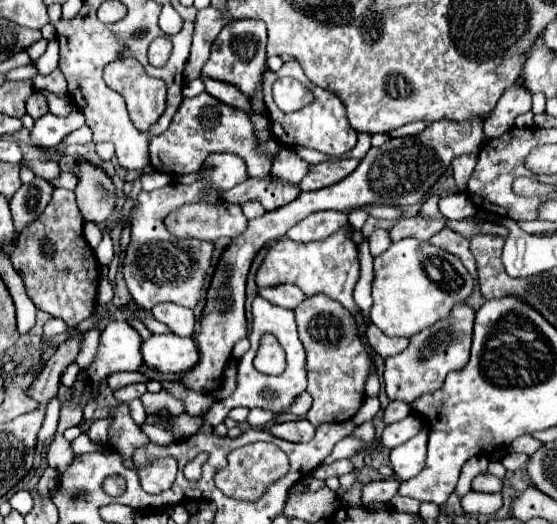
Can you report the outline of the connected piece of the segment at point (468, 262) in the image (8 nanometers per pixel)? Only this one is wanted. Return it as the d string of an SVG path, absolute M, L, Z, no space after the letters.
M443 229L437 235L433 235L429 239L429 243L435 247L441 247L447 253L457 255L463 261L463 265L467 267L467 271L471 271L471 275L475 275L475 259L473 259L473 253L469 251L469 239L465 239L463 235L455 233L451 229Z

